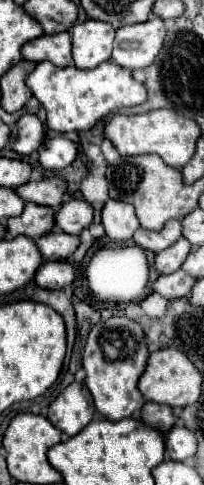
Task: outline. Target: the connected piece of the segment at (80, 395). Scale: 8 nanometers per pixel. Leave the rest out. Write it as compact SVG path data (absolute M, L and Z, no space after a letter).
M69 384L49 406L49 422L63 430L63 434L73 436L81 432L95 416L95 406L85 384Z

